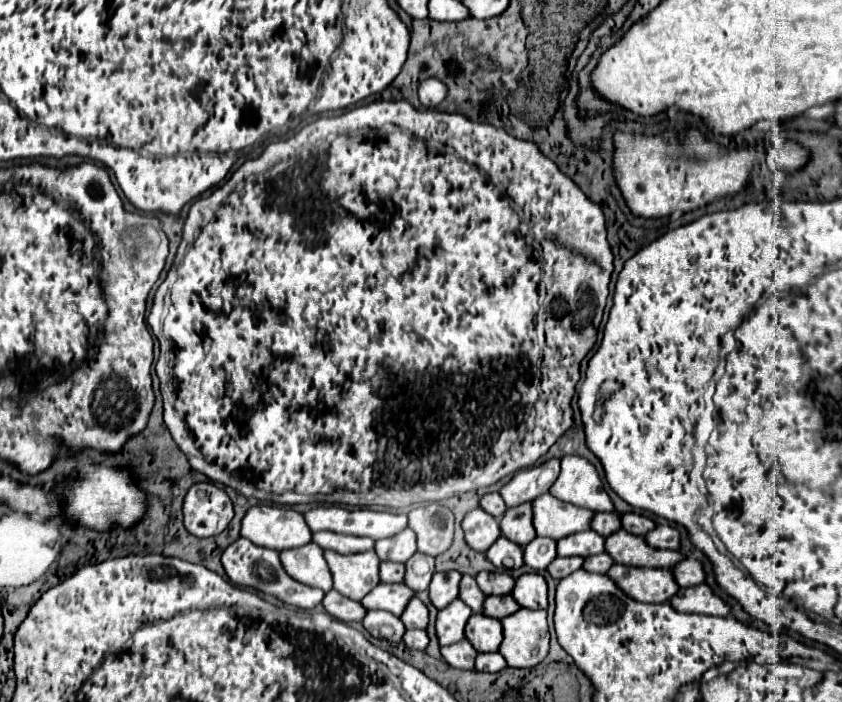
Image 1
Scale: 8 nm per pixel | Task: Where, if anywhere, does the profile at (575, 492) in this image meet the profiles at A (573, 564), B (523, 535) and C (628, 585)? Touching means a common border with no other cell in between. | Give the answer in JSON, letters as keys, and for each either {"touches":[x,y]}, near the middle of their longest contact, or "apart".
{"A":"apart","B":"apart","C":"apart"}

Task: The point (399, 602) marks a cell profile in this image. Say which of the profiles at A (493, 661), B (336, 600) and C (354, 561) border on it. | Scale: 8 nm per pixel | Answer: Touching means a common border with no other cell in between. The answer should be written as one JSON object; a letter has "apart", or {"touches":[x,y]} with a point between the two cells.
{"A":"apart","B":{"touches":[363,606]},"C":{"touches":[369,590]}}

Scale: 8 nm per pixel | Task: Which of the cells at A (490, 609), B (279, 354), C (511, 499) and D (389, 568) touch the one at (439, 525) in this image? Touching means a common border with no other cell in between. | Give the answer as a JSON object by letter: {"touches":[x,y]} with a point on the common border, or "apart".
{"A":"apart","B":{"touches":[432,502]},"C":"apart","D":"apart"}

